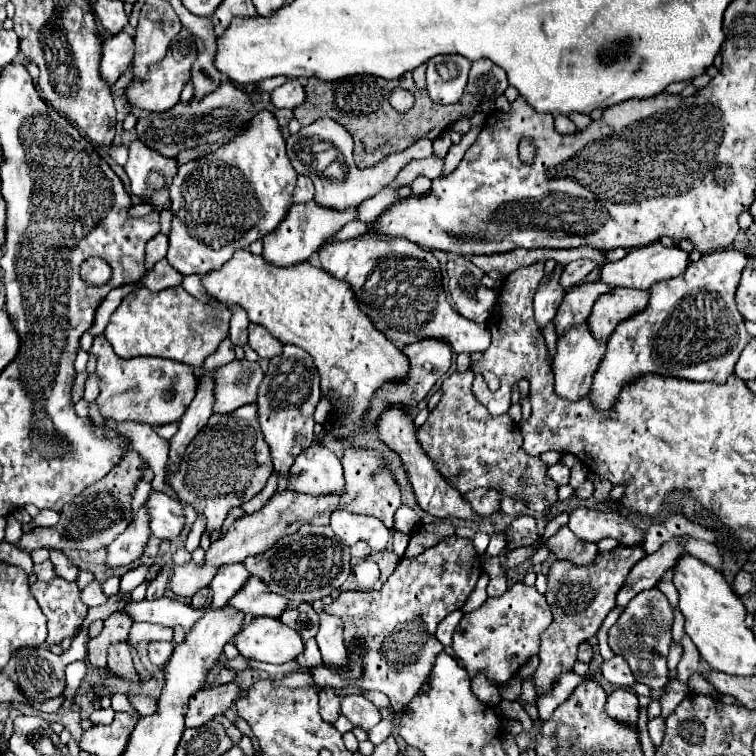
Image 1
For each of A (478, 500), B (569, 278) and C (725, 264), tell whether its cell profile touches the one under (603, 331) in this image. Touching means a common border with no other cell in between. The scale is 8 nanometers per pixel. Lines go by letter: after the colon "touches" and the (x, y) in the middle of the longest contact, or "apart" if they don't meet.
A: apart
B: apart
C: touches (629, 316)

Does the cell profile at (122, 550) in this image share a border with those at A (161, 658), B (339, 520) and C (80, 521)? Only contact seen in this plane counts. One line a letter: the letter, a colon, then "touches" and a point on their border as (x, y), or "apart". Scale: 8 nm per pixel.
A: apart
B: apart
C: touches (118, 535)

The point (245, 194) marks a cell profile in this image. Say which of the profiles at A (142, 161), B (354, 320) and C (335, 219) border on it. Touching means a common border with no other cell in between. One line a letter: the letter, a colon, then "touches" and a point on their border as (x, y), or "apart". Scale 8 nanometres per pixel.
A: touches (170, 188)
B: touches (225, 262)
C: touches (280, 223)

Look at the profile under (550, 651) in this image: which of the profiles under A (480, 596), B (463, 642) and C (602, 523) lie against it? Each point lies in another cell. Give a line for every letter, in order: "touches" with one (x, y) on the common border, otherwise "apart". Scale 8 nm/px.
A: apart
B: touches (548, 625)
C: touches (628, 546)

